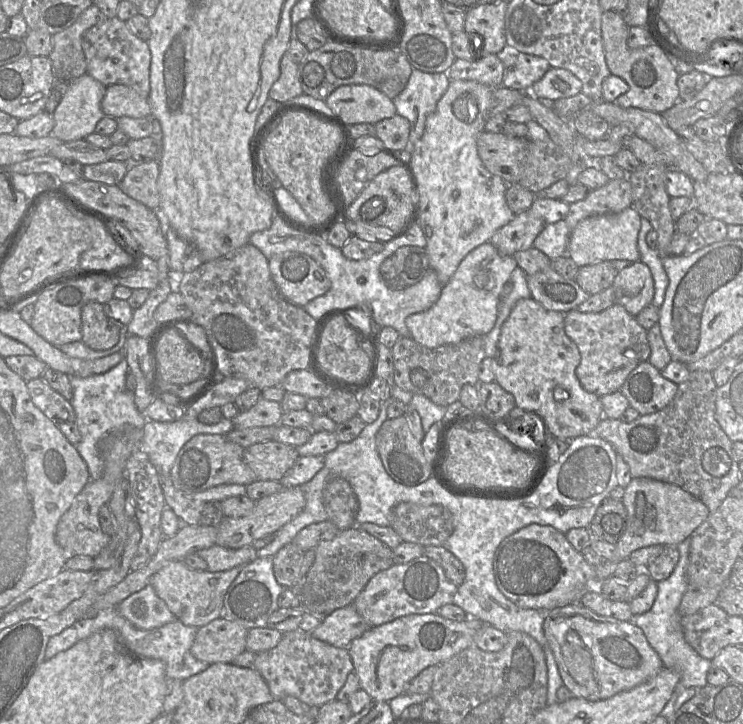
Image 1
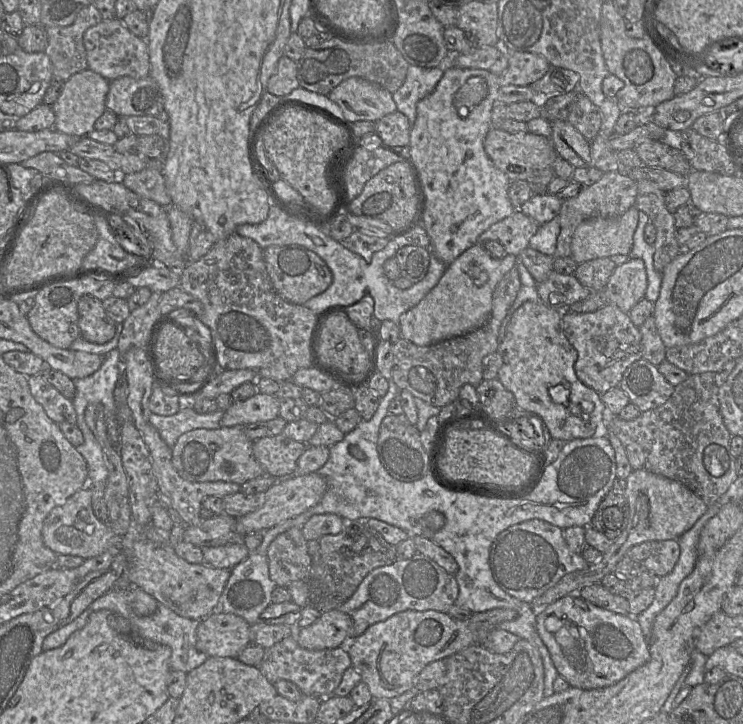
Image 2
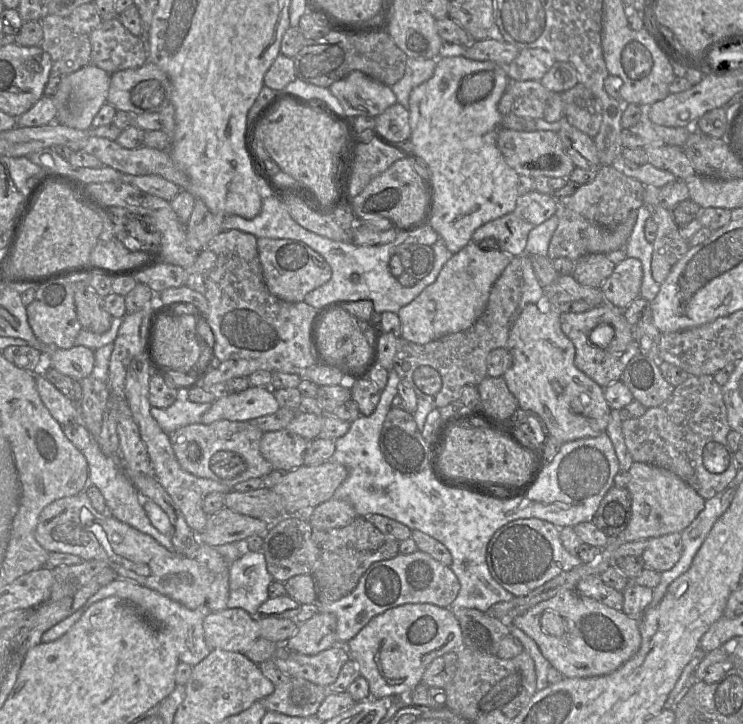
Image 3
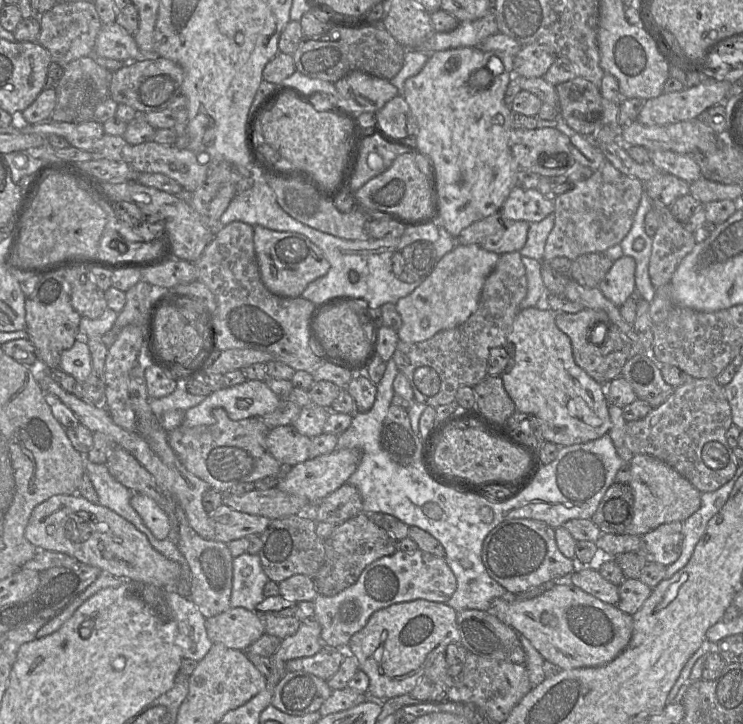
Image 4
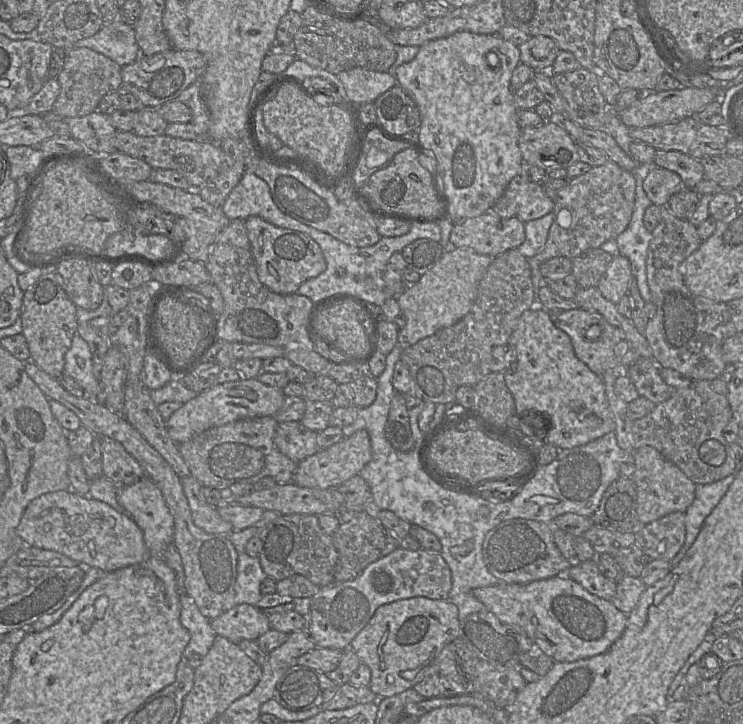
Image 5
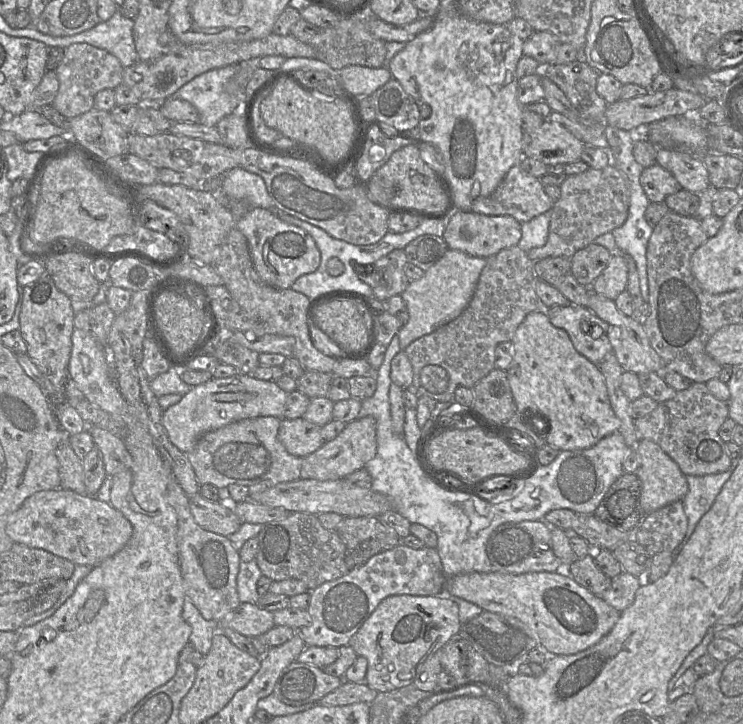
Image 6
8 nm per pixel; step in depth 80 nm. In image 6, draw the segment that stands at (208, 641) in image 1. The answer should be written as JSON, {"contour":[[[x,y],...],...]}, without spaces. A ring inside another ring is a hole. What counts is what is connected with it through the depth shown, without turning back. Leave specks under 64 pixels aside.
{"contour":[[[240,602],[218,626],[231,628],[248,638],[255,638],[275,626],[274,615],[273,612],[261,609],[257,604]]]}

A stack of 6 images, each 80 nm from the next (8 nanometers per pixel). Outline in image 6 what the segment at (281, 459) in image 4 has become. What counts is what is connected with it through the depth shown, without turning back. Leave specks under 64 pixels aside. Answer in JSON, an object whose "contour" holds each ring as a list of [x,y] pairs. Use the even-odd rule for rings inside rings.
{"contour":[[[303,417],[281,419],[278,438],[291,455],[304,458],[323,445],[321,429]]]}

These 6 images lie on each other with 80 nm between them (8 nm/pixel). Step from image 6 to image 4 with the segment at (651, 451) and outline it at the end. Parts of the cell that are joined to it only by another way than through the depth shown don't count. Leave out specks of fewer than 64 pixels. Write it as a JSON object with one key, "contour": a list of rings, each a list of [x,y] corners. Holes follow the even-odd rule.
{"contour":[[[636,454],[630,461],[630,470],[634,512],[625,533],[642,536],[661,524],[683,522],[700,508],[702,492],[665,462],[650,455]]]}

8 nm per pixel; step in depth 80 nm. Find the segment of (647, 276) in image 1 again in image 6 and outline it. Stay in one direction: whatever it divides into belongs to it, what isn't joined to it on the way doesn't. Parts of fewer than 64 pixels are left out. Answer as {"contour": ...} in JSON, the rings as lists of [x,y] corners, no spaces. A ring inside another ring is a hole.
{"contour":[[[613,253],[608,266],[596,278],[590,291],[610,300],[615,300],[627,288],[628,270],[625,256]]]}

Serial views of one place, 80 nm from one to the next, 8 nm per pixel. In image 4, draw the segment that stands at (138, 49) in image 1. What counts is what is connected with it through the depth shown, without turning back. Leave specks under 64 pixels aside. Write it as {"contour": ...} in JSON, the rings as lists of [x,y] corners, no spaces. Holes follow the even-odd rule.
{"contour":[[[116,22],[103,25],[96,37],[95,53],[97,56],[123,62],[142,59],[134,36]]]}

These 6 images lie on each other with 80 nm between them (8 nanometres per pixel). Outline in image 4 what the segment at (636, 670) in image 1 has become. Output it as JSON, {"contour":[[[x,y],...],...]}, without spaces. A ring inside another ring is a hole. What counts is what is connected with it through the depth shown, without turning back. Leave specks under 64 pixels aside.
{"contour":[[[559,582],[544,593],[526,600],[514,599],[516,594],[496,598],[488,610],[499,620],[512,627],[518,634],[524,635],[538,650],[545,660],[548,660],[562,670],[599,667],[614,660],[628,645],[633,631],[633,617],[621,611],[617,605],[605,603],[595,596],[583,591],[571,582]],[[550,612],[557,618],[557,626],[551,627],[541,622],[541,615]]]}

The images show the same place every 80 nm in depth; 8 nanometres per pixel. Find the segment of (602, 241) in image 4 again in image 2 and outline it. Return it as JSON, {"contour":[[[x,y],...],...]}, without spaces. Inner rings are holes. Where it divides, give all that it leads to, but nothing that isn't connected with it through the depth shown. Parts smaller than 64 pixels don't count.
{"contour":[[[607,172],[593,185],[582,187],[579,194],[566,199],[561,203],[559,212],[560,232],[557,237],[554,258],[571,256],[571,241],[577,226],[591,217],[614,218],[623,215],[634,207],[637,195],[637,182],[626,176],[625,173]]]}

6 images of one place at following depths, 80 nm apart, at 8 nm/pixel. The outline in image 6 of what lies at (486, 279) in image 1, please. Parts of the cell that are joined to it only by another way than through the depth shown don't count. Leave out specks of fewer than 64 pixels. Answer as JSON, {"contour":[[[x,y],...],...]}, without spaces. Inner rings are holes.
{"contour":[[[448,249],[420,279],[410,281],[401,294],[409,313],[409,320],[398,332],[401,350],[405,350],[418,338],[456,319],[467,308],[485,264],[486,258]]]}

